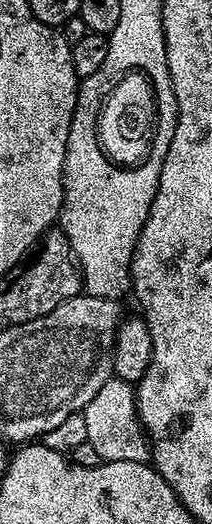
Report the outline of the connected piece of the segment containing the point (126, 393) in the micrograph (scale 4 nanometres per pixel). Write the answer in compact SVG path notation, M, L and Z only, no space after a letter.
M116 376L107 380L103 388L83 411L89 442L103 462L149 462L151 451L145 430L137 419L137 395L134 387Z

